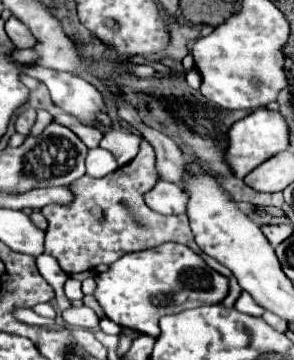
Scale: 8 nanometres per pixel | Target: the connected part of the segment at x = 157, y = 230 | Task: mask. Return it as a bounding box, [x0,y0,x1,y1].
[41,140,231,276]

